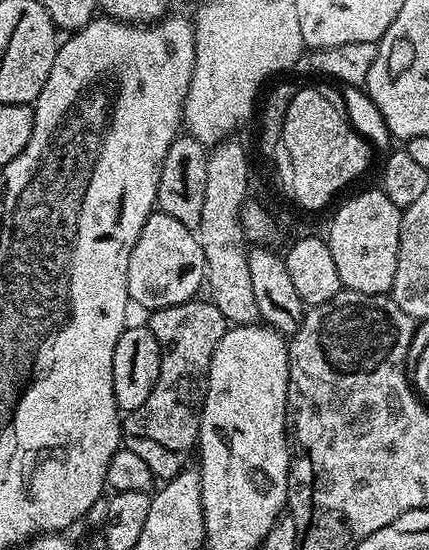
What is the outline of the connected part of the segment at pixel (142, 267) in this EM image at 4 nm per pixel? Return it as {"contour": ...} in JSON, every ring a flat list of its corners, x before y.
{"contour":[[152,211,141,227,141,235,137,235,133,255,129,255,127,295,144,311,173,307,192,300,198,294,195,292,204,288,206,271,205,255,193,230,185,223,177,223,173,215]]}

